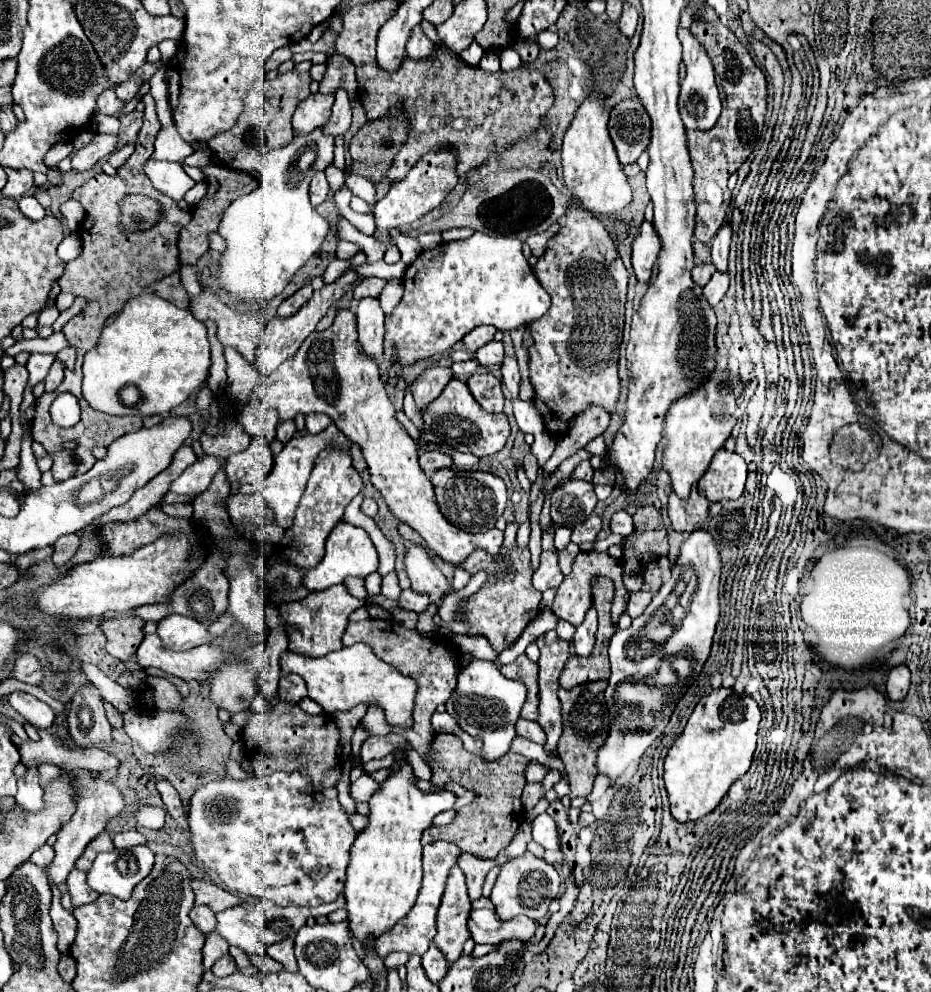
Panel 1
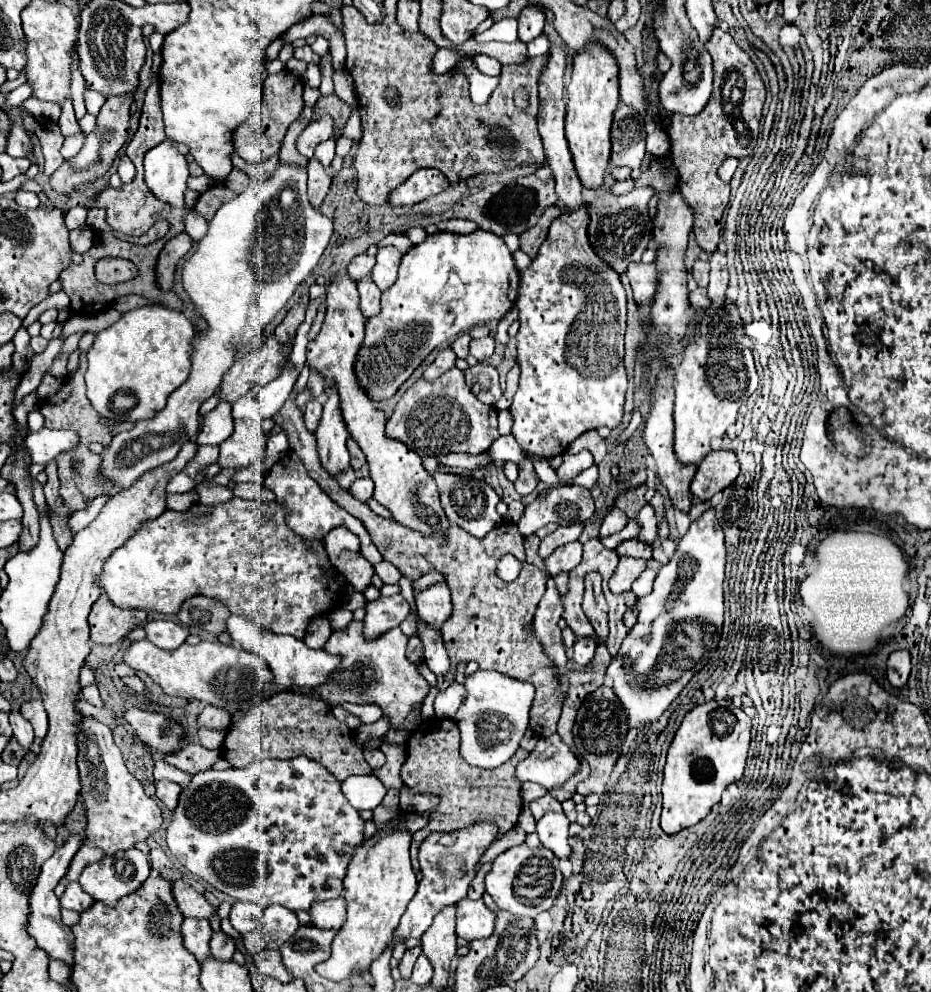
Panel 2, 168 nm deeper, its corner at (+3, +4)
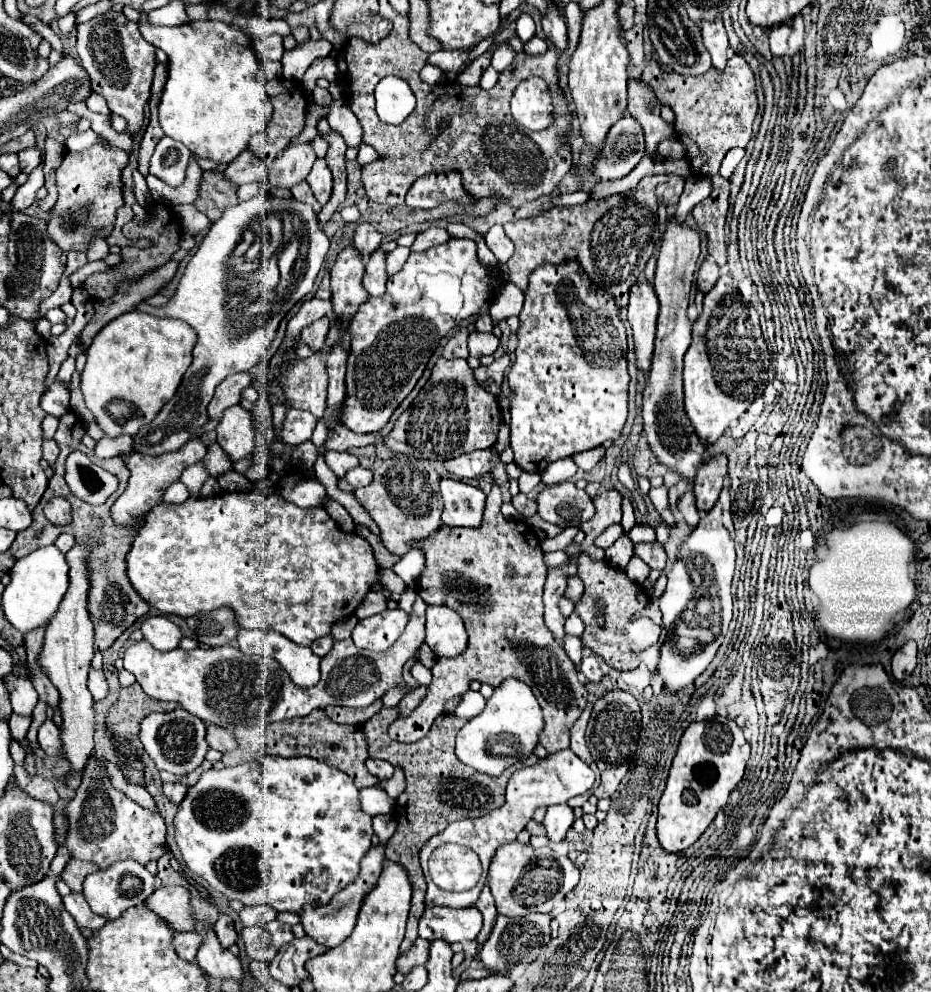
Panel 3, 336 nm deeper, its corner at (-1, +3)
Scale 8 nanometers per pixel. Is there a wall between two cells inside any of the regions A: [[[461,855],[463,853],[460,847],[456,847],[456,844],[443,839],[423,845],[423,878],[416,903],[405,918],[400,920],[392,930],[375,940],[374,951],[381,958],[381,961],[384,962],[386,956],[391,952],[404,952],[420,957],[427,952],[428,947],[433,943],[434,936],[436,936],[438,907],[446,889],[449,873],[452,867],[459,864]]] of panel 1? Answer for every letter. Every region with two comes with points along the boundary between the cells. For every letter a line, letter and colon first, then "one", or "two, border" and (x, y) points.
A: one

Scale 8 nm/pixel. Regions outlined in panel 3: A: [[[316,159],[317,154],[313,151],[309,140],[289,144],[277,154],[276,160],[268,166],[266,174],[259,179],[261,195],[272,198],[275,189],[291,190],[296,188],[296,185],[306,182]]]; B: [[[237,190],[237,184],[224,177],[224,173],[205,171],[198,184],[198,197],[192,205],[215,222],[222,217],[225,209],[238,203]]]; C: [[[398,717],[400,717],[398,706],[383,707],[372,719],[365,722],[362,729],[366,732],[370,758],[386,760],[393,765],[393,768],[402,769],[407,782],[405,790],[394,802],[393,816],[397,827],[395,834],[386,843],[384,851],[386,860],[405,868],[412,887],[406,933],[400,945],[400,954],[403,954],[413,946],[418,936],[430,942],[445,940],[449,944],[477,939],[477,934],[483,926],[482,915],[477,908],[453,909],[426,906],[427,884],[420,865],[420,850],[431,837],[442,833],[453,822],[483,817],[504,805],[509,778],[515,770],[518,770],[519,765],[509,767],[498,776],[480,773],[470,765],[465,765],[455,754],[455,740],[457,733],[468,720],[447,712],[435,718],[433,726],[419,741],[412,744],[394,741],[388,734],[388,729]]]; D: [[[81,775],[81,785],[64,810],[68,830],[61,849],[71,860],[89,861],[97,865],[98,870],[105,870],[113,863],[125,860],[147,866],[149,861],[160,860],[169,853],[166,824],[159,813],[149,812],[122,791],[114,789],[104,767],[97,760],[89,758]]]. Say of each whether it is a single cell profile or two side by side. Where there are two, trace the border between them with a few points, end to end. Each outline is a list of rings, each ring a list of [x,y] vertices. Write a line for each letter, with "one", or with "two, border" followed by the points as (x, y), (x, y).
A: one
B: one
C: two, border (426, 906), (418, 918), (418, 935)
D: one

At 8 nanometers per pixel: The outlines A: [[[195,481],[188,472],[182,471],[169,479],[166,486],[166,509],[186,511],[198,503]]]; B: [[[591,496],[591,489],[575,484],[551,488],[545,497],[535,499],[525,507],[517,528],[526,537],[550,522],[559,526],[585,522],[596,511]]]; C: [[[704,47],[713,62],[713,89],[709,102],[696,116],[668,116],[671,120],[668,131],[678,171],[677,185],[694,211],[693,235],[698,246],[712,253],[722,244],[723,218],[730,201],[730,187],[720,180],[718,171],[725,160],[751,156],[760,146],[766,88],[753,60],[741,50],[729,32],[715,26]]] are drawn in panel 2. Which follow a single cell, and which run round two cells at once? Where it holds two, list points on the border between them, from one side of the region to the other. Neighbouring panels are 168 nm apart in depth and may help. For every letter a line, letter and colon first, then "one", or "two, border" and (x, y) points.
A: two, border (193, 489), (181, 493), (166, 493)
B: one
C: one

